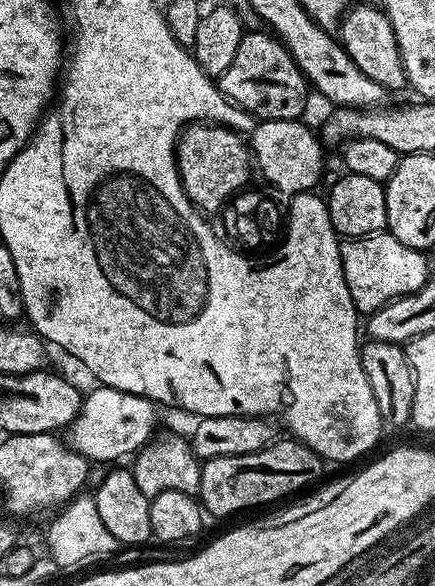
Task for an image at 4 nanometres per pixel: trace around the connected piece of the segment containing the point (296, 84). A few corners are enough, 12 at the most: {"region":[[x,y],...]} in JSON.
{"region":[[245,31],[220,90],[257,121],[300,120],[310,85],[271,31]]}

